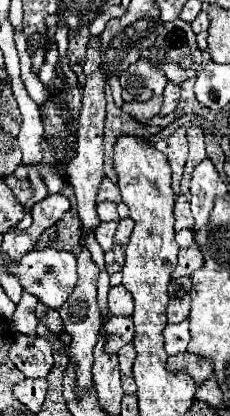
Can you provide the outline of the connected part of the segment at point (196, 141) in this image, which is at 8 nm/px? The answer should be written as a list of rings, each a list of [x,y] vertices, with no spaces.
[[[199,127],[187,129],[187,141],[189,141],[189,157],[187,157],[185,173],[181,179],[181,195],[185,195],[189,191],[189,181],[191,181],[193,169],[207,157],[205,155],[205,137],[203,137],[203,131]]]

